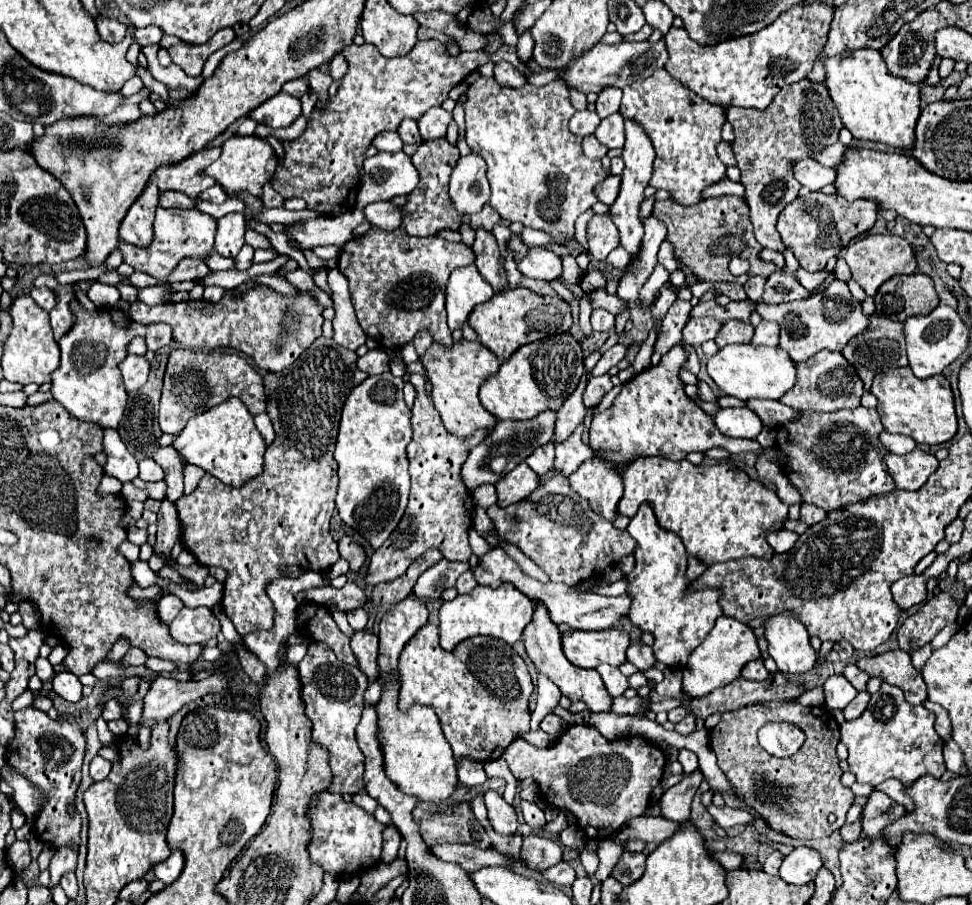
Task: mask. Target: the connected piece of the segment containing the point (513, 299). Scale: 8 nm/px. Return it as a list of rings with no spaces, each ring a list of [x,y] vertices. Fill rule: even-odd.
[[[506,289],[494,293],[494,297],[468,317],[468,325],[476,331],[478,341],[488,347],[500,361],[508,359],[518,347],[544,339],[554,333],[568,333],[572,325],[570,305],[558,297],[542,297],[530,289]]]

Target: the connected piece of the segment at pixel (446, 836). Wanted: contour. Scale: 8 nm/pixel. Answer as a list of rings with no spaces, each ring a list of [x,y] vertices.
[[[468,803],[454,809],[454,815],[432,815],[414,809],[414,821],[418,821],[420,835],[428,845],[434,843],[472,843],[478,847],[490,847],[490,837],[484,827],[476,821],[472,807]]]

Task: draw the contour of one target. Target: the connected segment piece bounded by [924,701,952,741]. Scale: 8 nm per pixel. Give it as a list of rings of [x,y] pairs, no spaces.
[[[926,701],[924,703],[924,707],[926,709],[930,709],[932,713],[936,713],[936,731],[938,731],[938,735],[944,739],[944,741],[950,741],[952,737],[952,725],[950,725],[950,715],[946,713],[946,709],[942,709],[940,705],[936,705],[936,703],[932,703],[932,701]]]

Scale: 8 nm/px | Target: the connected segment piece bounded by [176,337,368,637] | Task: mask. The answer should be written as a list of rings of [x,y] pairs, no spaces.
[[[318,337],[296,361],[294,365],[290,365],[288,369],[284,371],[278,371],[278,373],[268,373],[264,375],[264,387],[266,387],[266,393],[270,393],[270,403],[268,403],[268,415],[272,419],[272,425],[274,425],[274,431],[276,431],[276,439],[274,443],[266,449],[266,455],[264,455],[264,471],[260,475],[256,475],[254,479],[246,481],[246,485],[242,485],[240,489],[234,489],[230,485],[224,485],[222,481],[218,481],[214,475],[204,475],[202,481],[198,483],[198,487],[190,493],[190,495],[184,495],[176,501],[176,509],[180,521],[180,527],[182,527],[182,541],[184,541],[184,547],[196,557],[196,561],[204,567],[222,567],[228,571],[228,577],[224,581],[224,597],[222,597],[222,609],[224,613],[230,617],[230,621],[234,623],[236,631],[244,637],[248,633],[254,633],[254,631],[270,631],[274,627],[274,615],[276,615],[276,609],[274,609],[274,603],[270,601],[270,597],[266,595],[266,587],[278,579],[278,577],[286,577],[286,567],[300,567],[302,571],[316,571],[316,573],[326,573],[338,559],[340,559],[340,553],[338,553],[338,545],[336,541],[330,537],[328,533],[328,527],[330,527],[330,517],[334,513],[334,497],[336,497],[336,487],[338,487],[338,477],[336,477],[336,459],[334,459],[334,445],[336,445],[336,437],[338,437],[338,421],[342,417],[342,407],[344,407],[344,401],[348,399],[350,391],[360,385],[368,373],[362,373],[358,367],[356,367],[356,359],[358,355],[346,347],[340,347],[338,343],[334,343],[332,339],[328,337]]]

